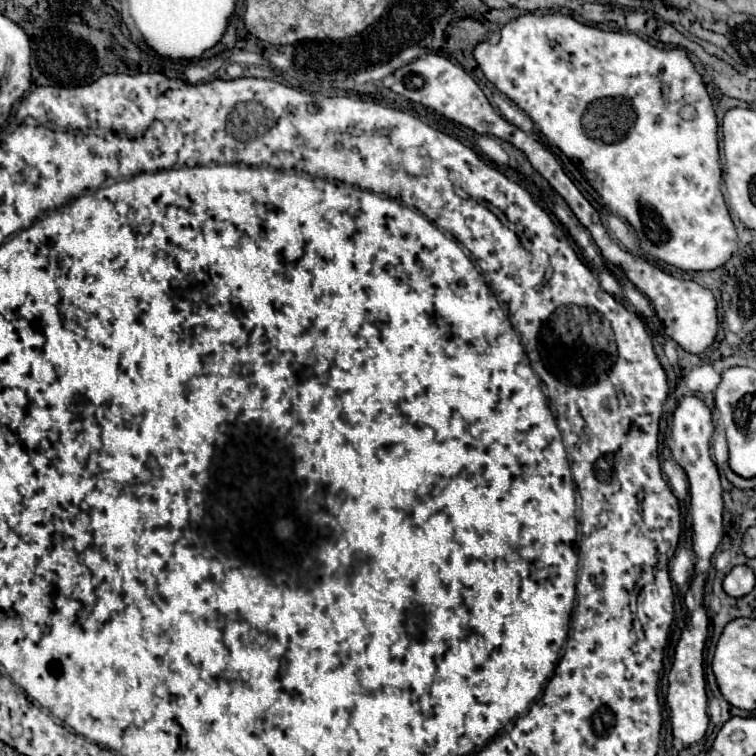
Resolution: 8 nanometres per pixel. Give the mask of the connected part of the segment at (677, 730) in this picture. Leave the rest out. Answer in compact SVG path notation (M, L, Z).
M693 577L691 587L687 595L691 595L689 603L697 603L691 609L689 621L681 633L681 641L675 647L675 659L668 674L668 693L666 706L670 710L672 732L677 739L681 739L683 747L689 747L693 743L699 743L709 727L709 715L707 715L707 695L705 691L706 680L704 672L705 639L707 639L707 613L703 607L703 587L707 577Z

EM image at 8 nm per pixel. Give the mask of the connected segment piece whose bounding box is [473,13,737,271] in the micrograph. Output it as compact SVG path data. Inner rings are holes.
M525 13L525 15L519 15L517 19L509 21L507 25L503 25L503 35L501 35L497 45L489 45L487 41L481 41L481 43L477 43L473 55L475 55L475 61L477 61L479 69L483 71L483 75L501 93L505 93L511 101L515 101L533 119L533 123L545 135L548 144L559 147L569 159L573 159L583 169L583 175L589 179L591 187L601 195L605 205L615 215L623 217L625 221L629 221L633 225L633 229L635 229L635 233L637 233L637 237L641 241L641 249L645 253L649 253L651 257L655 257L659 261L675 265L679 269L685 269L685 271L711 271L711 269L717 269L723 263L729 261L729 257L737 249L737 233L735 233L733 221L729 217L729 211L725 207L723 193L719 189L719 181L722 179L719 147L717 144L719 141L719 124L713 105L711 105L711 99L707 95L707 89L703 85L703 79L697 73L697 69L691 63L691 59L687 57L685 49L659 49L659 47L647 43L645 39L641 39L635 33L603 31L599 27L579 23L571 15L555 15L555 13L535 15L535 13ZM685 105L695 107L697 115L693 119L683 119L679 115L679 111Z

